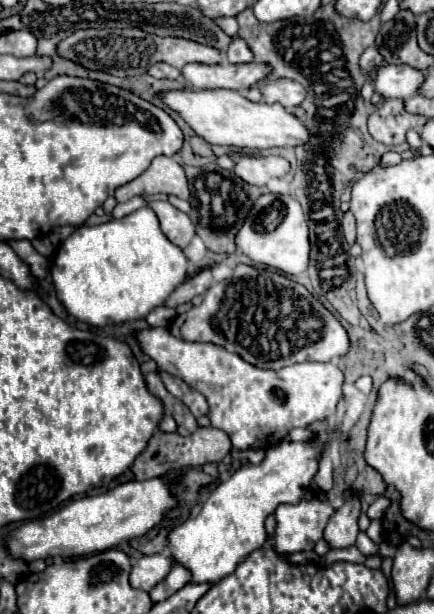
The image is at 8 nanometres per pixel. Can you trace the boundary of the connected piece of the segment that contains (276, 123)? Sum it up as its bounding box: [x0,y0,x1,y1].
[162,90,312,148]

